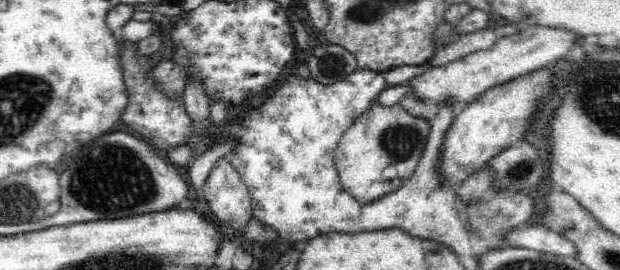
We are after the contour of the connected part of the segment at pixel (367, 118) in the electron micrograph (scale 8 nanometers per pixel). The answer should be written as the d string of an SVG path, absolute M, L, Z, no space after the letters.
M378 100L346 129L334 153L344 190L360 204L368 204L398 190L413 176L422 158L431 123L408 114L400 104L383 107Z

